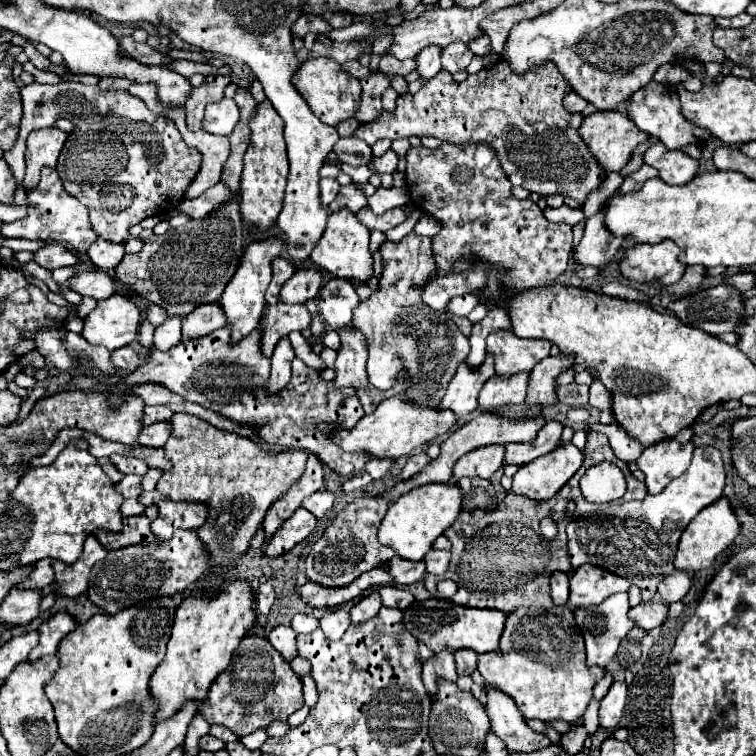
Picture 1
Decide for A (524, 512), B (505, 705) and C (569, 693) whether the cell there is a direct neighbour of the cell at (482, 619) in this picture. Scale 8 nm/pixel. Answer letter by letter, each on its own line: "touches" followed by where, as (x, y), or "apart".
A: touches (476, 607)
B: apart
C: touches (499, 639)

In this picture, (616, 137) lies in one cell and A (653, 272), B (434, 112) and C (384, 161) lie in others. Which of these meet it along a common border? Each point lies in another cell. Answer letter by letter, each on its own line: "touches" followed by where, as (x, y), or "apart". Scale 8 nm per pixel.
A: apart
B: touches (588, 149)
C: apart

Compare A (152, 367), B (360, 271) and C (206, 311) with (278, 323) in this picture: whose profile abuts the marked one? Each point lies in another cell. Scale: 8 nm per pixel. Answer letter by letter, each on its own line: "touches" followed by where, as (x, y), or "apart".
A: touches (259, 344)
B: apart
C: apart

